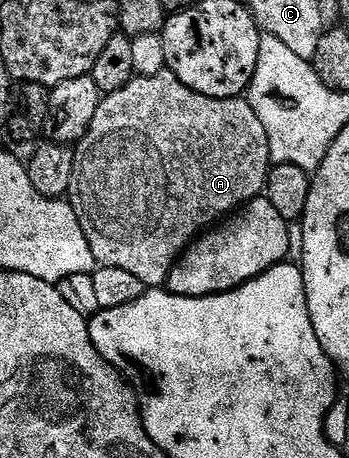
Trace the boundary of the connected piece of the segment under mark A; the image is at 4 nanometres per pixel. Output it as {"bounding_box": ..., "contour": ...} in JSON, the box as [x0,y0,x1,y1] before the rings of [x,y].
{"bounding_box":[68,67,272,287],"contour":[[[167,67],[158,75],[135,76],[130,83],[126,83],[126,87],[122,87],[122,91],[107,94],[101,100],[98,111],[94,111],[94,119],[84,138],[75,146],[74,152],[74,179],[68,188],[68,197],[74,207],[74,215],[78,215],[78,223],[82,223],[86,243],[90,243],[90,251],[94,251],[97,266],[119,267],[129,275],[142,279],[145,287],[163,286],[170,271],[179,261],[180,254],[185,252],[201,233],[225,220],[255,197],[261,196],[268,184],[268,171],[272,165],[266,127],[262,127],[262,119],[254,115],[254,107],[247,99],[243,96],[207,97],[186,87],[186,83],[182,83],[182,79],[178,79],[178,75],[171,73]]]}

